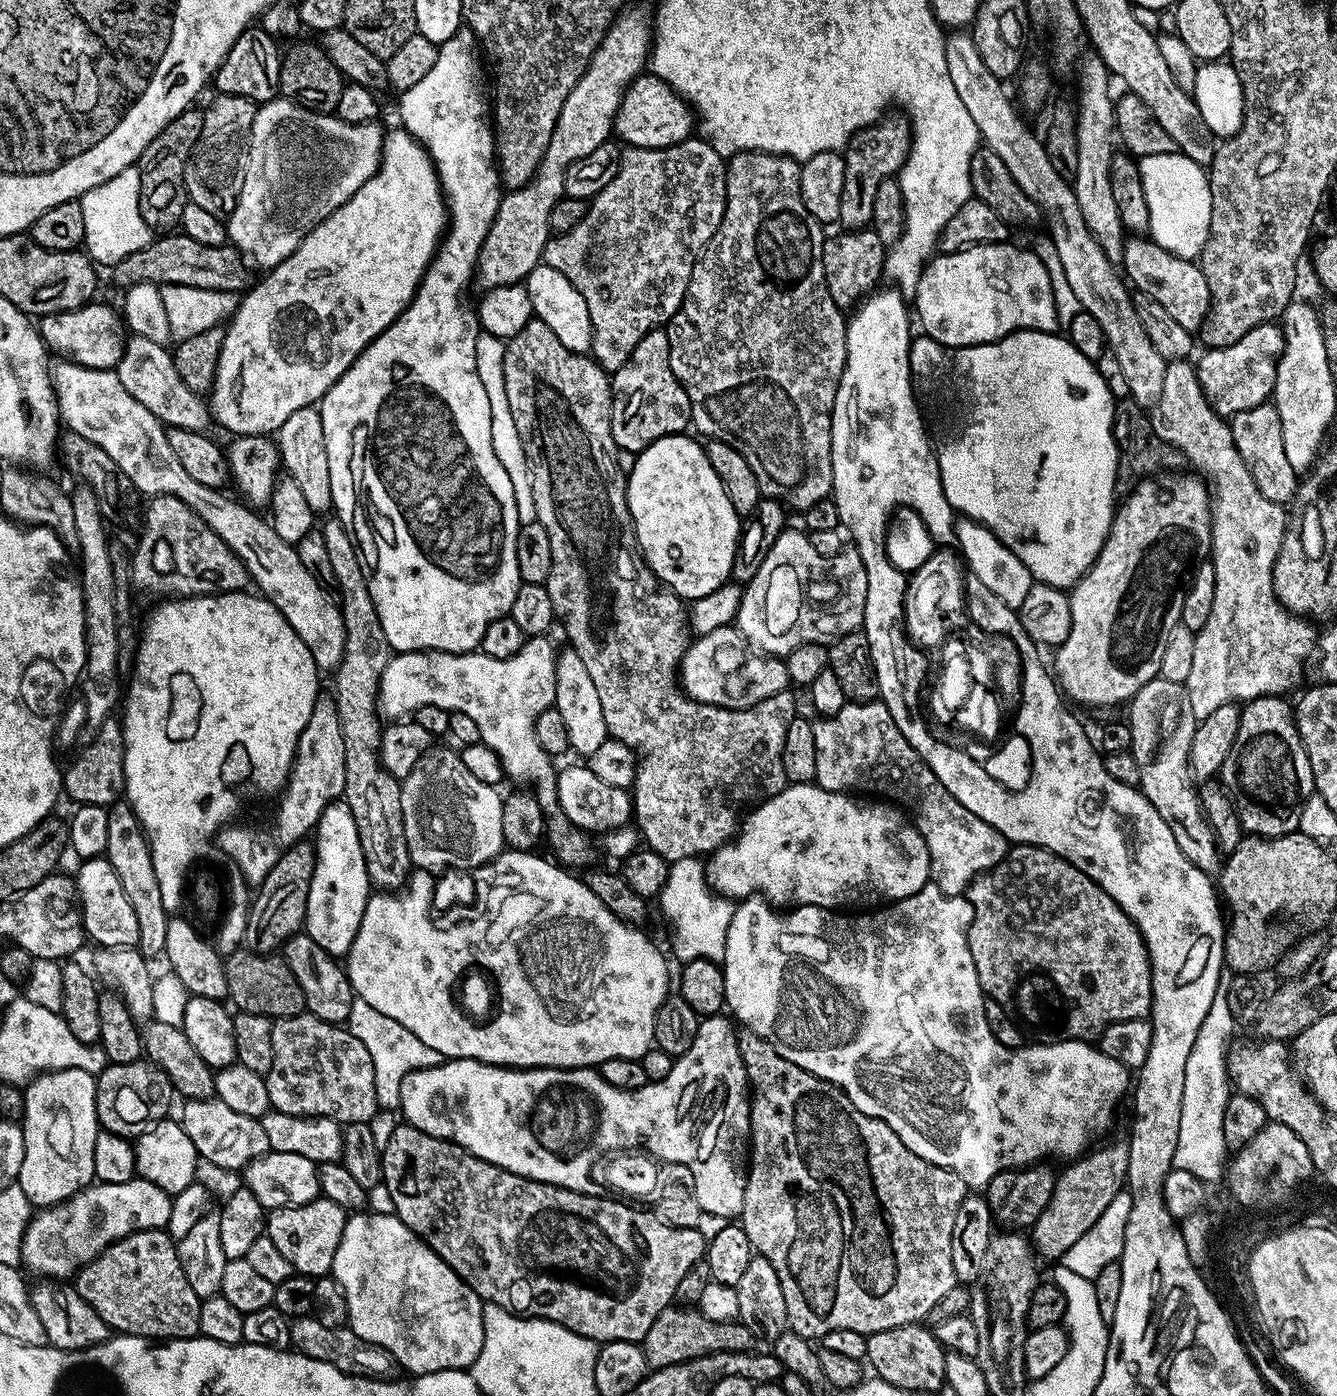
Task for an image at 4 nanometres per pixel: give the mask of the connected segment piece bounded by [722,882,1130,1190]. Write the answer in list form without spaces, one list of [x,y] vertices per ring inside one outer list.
[[[929,882],[922,886],[922,890],[918,890],[918,894],[910,894],[910,898],[893,900],[880,907],[884,908],[877,912],[864,912],[861,916],[848,916],[852,914],[809,904],[791,910],[777,910],[759,895],[739,901],[726,934],[726,954],[722,961],[727,1011],[741,1025],[749,1024],[752,1027],[751,1035],[762,1037],[770,1046],[774,1046],[774,1050],[778,1050],[778,1054],[782,1054],[782,1058],[790,1058],[794,1066],[802,1066],[802,1070],[841,1088],[850,1102],[862,1110],[862,1114],[886,1122],[886,1126],[890,1126],[890,1130],[894,1130],[894,1134],[898,1134],[898,1138],[902,1138],[902,1142],[914,1150],[918,1158],[926,1158],[926,1162],[934,1162],[934,1166],[949,1168],[958,1174],[958,1178],[962,1178],[969,1189],[987,1189],[1000,1172],[1047,1161],[1047,1156],[1061,1156],[1064,1162],[1068,1162],[1085,1155],[1093,1143],[1092,1136],[1111,1126],[1116,1103],[1124,1095],[1124,1099],[1129,1095],[1130,1069],[1122,1062],[1114,1062],[1114,1058],[1106,1058],[1106,1054],[1102,1054],[1095,1043],[1086,1040],[1036,1042],[1040,1044],[1033,1048],[1007,1048],[998,1042],[998,1038],[994,1038],[984,1013],[984,987],[978,982],[978,970],[968,945],[966,930],[972,924],[974,906],[968,901],[967,895],[948,896],[939,886]]]

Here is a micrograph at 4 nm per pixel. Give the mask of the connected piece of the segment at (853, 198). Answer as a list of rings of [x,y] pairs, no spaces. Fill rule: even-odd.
[[[885,115],[869,128],[863,128],[849,138],[846,151],[843,153],[846,178],[842,182],[842,203],[838,210],[838,224],[841,229],[857,232],[860,228],[869,227],[874,214],[874,194],[882,182],[893,179],[904,165],[904,159],[908,157],[908,151],[912,148],[912,126],[903,115]]]

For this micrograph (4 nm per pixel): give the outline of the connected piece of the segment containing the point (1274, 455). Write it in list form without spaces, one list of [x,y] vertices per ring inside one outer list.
[[[1265,402],[1253,409],[1242,410],[1231,417],[1230,423],[1238,454],[1242,454],[1258,490],[1262,490],[1262,494],[1266,494],[1266,498],[1275,504],[1287,505],[1295,501],[1298,474],[1286,459],[1286,445],[1282,443],[1282,418],[1278,418],[1275,403]]]

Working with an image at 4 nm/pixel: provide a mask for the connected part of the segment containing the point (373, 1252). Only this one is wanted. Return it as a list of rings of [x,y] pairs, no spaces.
[[[365,1210],[349,1215],[344,1222],[342,1230],[342,1238],[338,1242],[338,1250],[334,1254],[334,1262],[332,1263],[331,1275],[342,1286],[342,1290],[346,1294],[346,1306],[348,1307],[348,1324],[354,1330],[354,1334],[358,1334],[358,1338],[362,1338],[366,1342],[370,1342],[374,1346],[384,1348],[390,1355],[395,1358],[396,1363],[400,1365],[405,1373],[412,1372],[413,1377],[425,1376],[431,1372],[441,1372],[442,1370],[461,1370],[471,1369],[474,1361],[478,1358],[478,1354],[482,1350],[482,1338],[484,1337],[484,1306],[485,1301],[474,1290],[470,1290],[470,1286],[459,1274],[455,1272],[448,1263],[440,1257],[437,1252],[430,1247],[425,1240],[420,1239],[414,1230],[410,1230],[410,1226],[406,1226],[394,1214],[388,1216],[384,1212],[372,1212],[373,1210]]]

